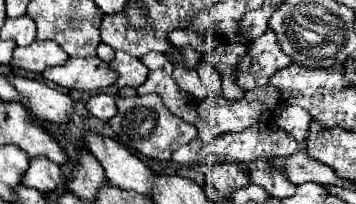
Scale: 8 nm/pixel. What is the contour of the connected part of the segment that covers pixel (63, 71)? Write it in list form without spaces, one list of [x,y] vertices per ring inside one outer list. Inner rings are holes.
[[[85,57],[69,59],[65,65],[59,67],[49,67],[49,71],[43,73],[43,79],[67,89],[101,91],[115,83],[117,73],[99,57]]]

